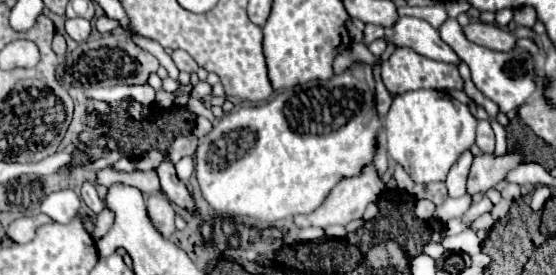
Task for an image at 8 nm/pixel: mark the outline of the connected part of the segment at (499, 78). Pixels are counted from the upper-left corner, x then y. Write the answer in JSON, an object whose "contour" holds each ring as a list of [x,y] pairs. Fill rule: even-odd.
{"contour":[[[448,18],[448,21],[440,27],[440,37],[470,67],[472,83],[476,85],[476,89],[482,95],[486,95],[488,99],[492,99],[494,103],[498,103],[500,111],[508,113],[508,111],[520,107],[534,93],[534,89],[536,89],[536,79],[534,79],[536,77],[536,59],[526,49],[514,47],[510,51],[492,51],[492,49],[480,47],[476,43],[470,43],[464,37],[464,33],[460,31],[458,21],[453,18]]]}

